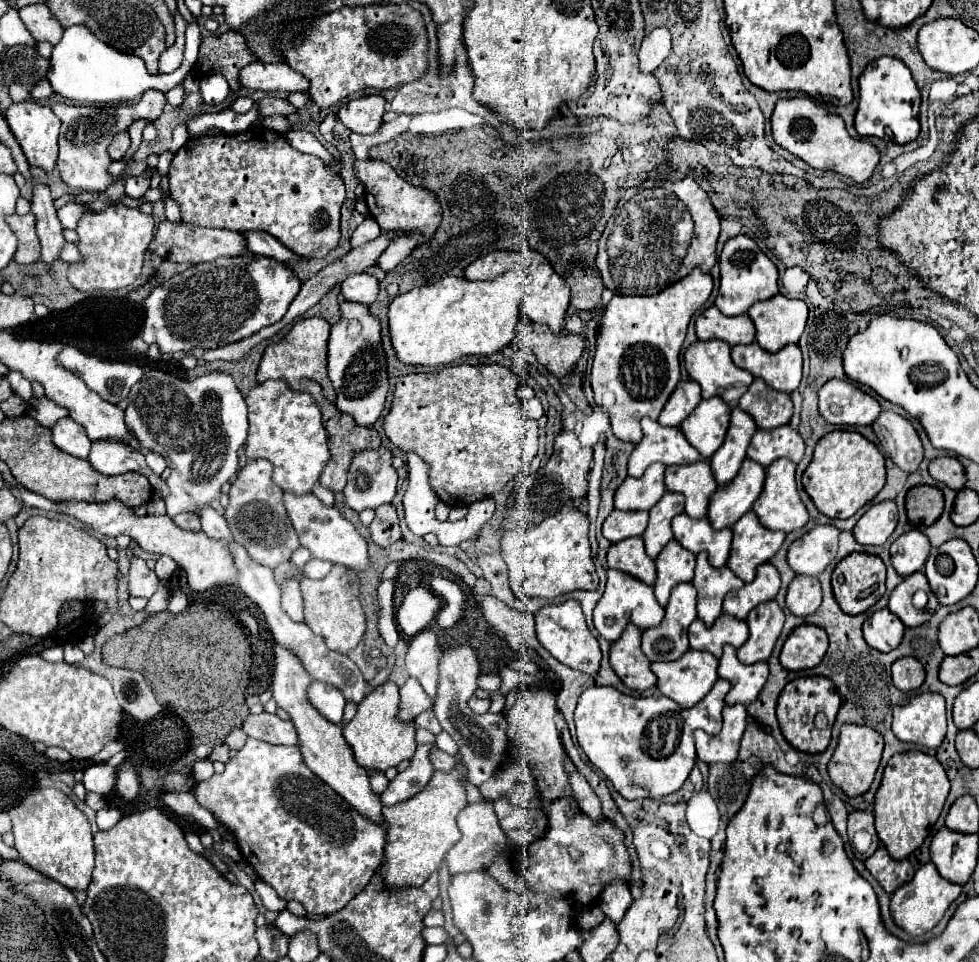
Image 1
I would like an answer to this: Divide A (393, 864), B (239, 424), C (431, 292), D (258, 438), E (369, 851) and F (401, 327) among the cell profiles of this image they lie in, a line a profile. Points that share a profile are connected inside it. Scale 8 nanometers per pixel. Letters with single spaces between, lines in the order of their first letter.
A
B
C F
D
E

